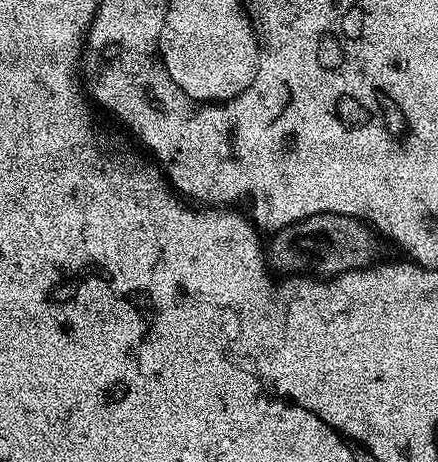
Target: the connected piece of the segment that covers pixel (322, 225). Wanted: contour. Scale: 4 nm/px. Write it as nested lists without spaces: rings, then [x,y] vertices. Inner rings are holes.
[[[331,213],[312,215],[308,219],[277,230],[271,236],[274,238],[271,239],[270,245],[268,241],[268,265],[271,270],[284,268],[290,249],[295,249],[300,256],[306,257],[308,264],[314,265],[315,271],[318,272],[315,274],[322,279],[362,271],[375,260],[373,236],[375,237],[375,234],[355,218]]]

